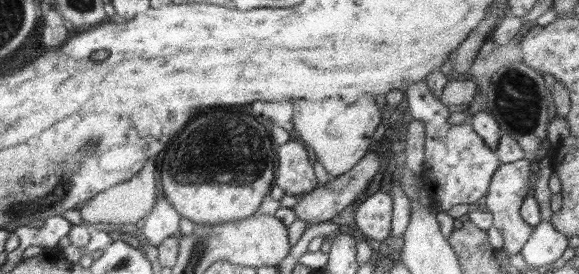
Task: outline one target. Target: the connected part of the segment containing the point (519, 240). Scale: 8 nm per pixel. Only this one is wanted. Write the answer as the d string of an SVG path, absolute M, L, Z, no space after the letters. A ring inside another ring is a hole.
M525 158L512 163L501 163L494 172L489 183L487 194L482 201L482 207L494 216L494 227L503 235L503 249L506 253L516 255L528 241L534 226L521 219L520 208L524 198L530 195L533 188L533 176L530 171L532 161Z

